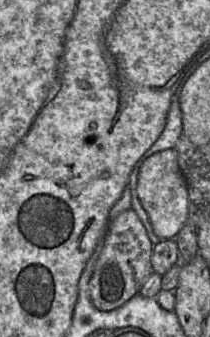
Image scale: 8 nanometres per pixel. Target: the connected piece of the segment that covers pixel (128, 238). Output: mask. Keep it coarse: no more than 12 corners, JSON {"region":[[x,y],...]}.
{"region":[[133,209],[112,218],[86,266],[90,301],[117,309],[153,274]]}

